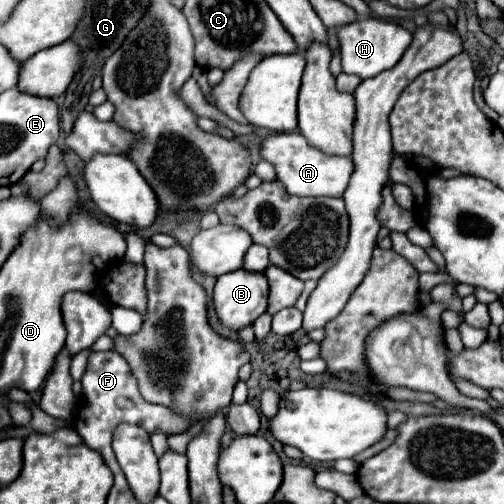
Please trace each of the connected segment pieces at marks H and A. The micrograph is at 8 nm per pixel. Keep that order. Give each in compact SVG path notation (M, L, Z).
M357 18L355 22L337 26L335 30L337 30L339 46L341 46L343 72L345 74L355 74L363 80L373 78L375 74L393 68L413 40L409 30L397 26L395 22L381 20L381 18Z
M277 132L261 142L261 158L275 166L277 180L295 196L343 196L353 172L351 158L327 156L309 146L301 132Z

